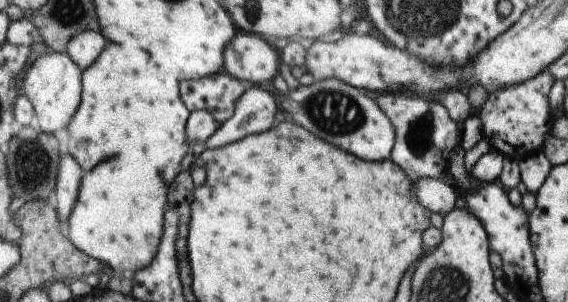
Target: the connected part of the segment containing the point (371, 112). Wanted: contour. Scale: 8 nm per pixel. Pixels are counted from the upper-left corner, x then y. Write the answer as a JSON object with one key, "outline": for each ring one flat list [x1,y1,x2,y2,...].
{"outline":[[341,79,315,80,310,85,300,85,294,91,287,92,286,96,283,96,281,106,297,124,301,124,307,130,313,130,313,134,317,134,325,142,333,142,335,146,349,150,368,161,392,159,392,152,396,145,396,130,390,118,377,104,373,93,361,92,361,89]]}

